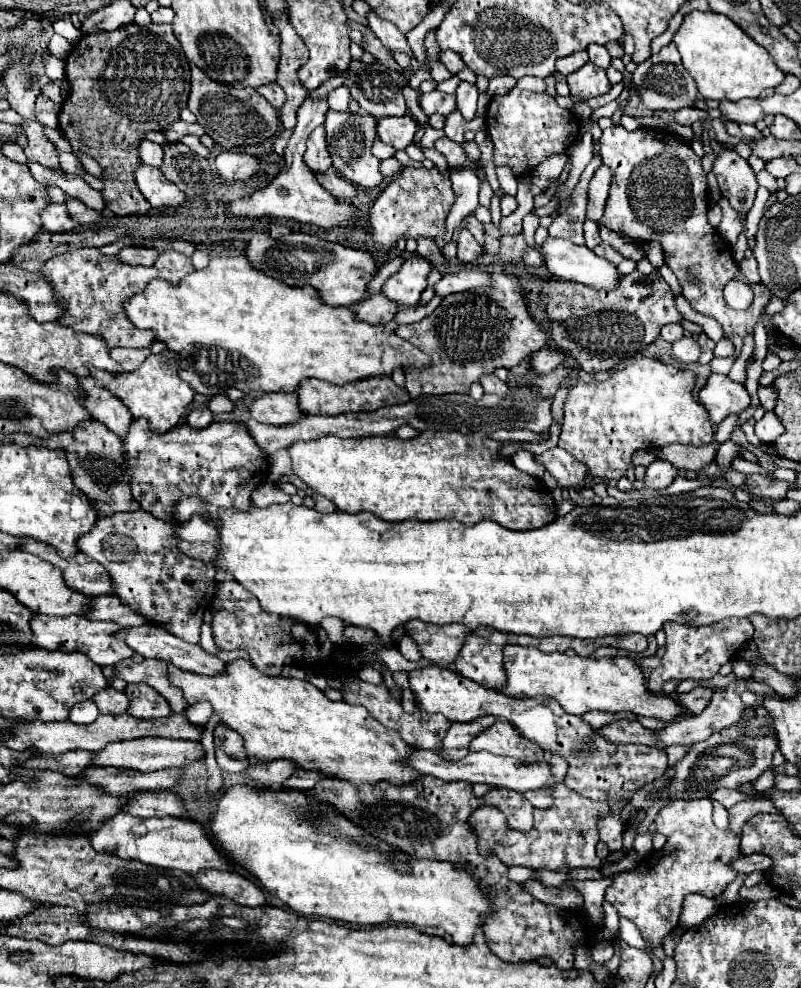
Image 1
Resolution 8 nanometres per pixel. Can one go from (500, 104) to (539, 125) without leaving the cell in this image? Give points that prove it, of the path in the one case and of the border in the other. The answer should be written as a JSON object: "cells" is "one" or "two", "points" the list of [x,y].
{"cells":"one","points":[[517,117]]}

